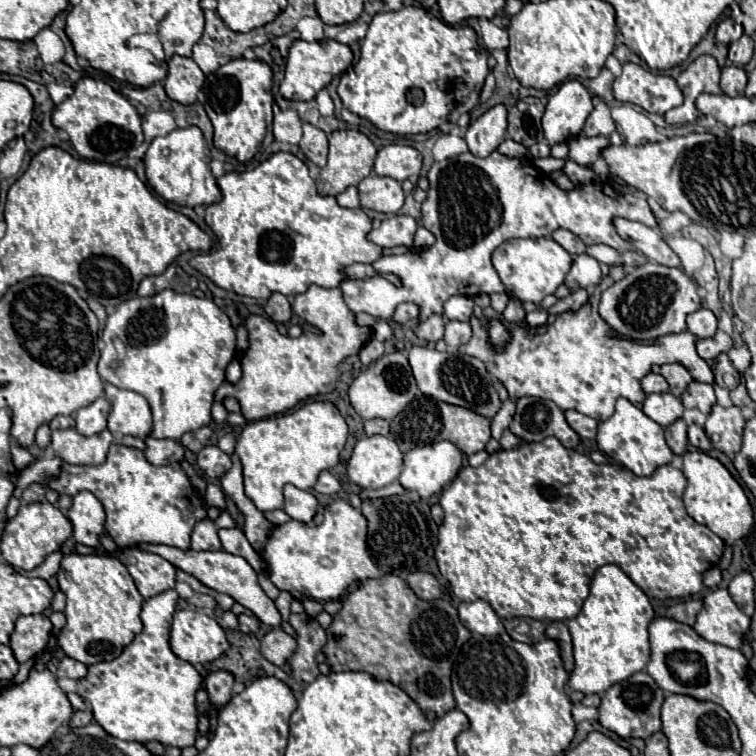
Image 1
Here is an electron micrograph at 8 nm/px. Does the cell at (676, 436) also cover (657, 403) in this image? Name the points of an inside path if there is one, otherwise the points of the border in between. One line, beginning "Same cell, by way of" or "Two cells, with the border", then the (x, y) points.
Two cells, with the border (665, 429), (667, 427), (670, 427), (670, 424), (673, 424), (677, 419), (681, 418)

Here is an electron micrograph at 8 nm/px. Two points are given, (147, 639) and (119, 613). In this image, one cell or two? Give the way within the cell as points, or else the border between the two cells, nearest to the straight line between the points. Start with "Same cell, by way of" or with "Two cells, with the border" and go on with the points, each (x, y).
Two cells, with the border (87, 667), (98, 662), (118, 658), (123, 649), (132, 643), (132, 640), (143, 628), (140, 612), (145, 599)

